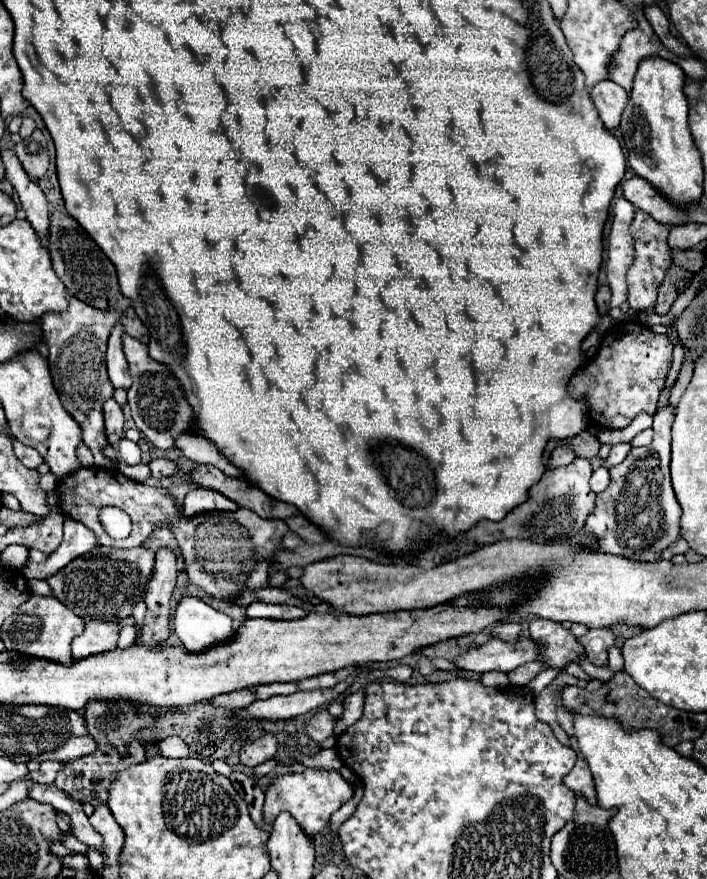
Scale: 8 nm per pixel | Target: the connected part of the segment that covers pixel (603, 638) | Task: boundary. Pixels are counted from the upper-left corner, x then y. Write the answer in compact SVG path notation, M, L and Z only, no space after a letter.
M589 629L579 643L587 651L587 659L597 667L607 667L607 649L613 647L615 635L611 629Z

